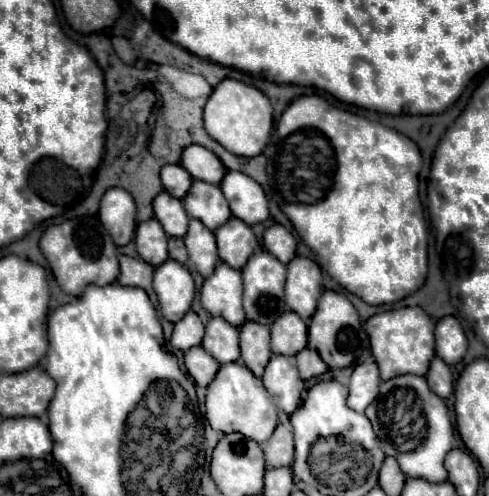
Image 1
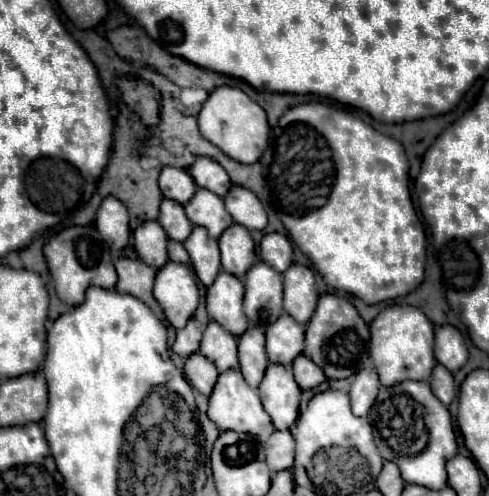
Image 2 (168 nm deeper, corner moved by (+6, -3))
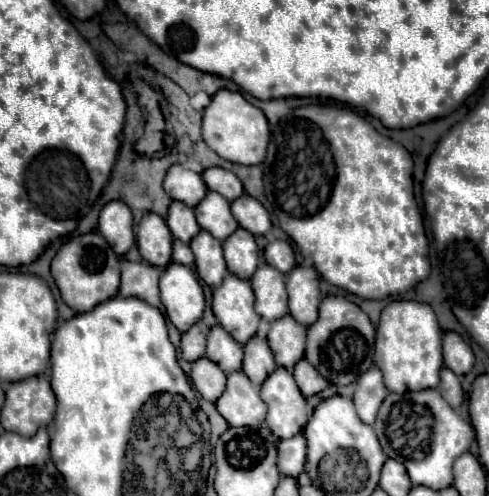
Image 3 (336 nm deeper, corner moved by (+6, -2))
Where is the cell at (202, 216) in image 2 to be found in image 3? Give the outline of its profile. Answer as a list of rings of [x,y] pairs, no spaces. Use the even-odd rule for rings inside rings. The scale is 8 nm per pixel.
[[[208,191],[208,195],[194,207],[194,211],[200,227],[210,231],[210,235],[220,241],[238,229],[238,221],[230,213],[230,201],[214,191]]]

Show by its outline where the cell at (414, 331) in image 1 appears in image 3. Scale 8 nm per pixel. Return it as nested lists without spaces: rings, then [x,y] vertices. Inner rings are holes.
[[[392,301],[384,307],[376,329],[374,363],[382,369],[384,383],[390,391],[402,393],[438,387],[442,369],[442,331],[428,303]]]

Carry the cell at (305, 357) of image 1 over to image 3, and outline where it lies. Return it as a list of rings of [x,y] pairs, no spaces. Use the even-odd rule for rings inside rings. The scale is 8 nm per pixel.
[[[300,359],[296,363],[294,379],[296,379],[302,395],[306,395],[306,397],[312,397],[312,395],[316,395],[316,393],[320,393],[320,391],[324,391],[328,387],[328,381],[322,375],[318,375],[314,365],[308,363],[306,359]]]

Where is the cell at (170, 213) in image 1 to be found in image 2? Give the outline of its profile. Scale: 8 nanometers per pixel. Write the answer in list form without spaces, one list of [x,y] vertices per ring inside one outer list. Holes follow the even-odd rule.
[[[162,200],[158,222],[166,230],[168,238],[184,242],[186,236],[192,232],[192,224],[184,214],[184,206],[174,200]]]

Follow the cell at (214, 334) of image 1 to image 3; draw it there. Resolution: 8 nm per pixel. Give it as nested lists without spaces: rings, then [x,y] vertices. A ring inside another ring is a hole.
[[[214,325],[208,333],[208,347],[206,347],[206,357],[214,363],[218,363],[218,367],[222,367],[222,371],[230,373],[230,371],[238,371],[242,367],[242,345],[236,343],[220,325]]]

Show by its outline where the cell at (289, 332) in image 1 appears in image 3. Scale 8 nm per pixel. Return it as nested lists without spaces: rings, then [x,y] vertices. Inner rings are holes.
[[[284,315],[282,319],[276,319],[270,325],[268,343],[270,343],[270,349],[276,357],[276,363],[280,367],[286,367],[286,371],[292,373],[294,363],[304,357],[306,327],[302,329],[302,325],[298,321],[294,321],[290,315]]]

